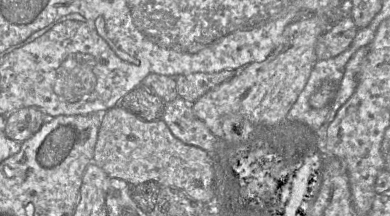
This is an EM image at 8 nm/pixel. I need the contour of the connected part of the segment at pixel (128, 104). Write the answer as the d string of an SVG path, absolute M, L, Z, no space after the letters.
M140 86L127 93L118 105L145 121L162 119L165 108L159 96Z

